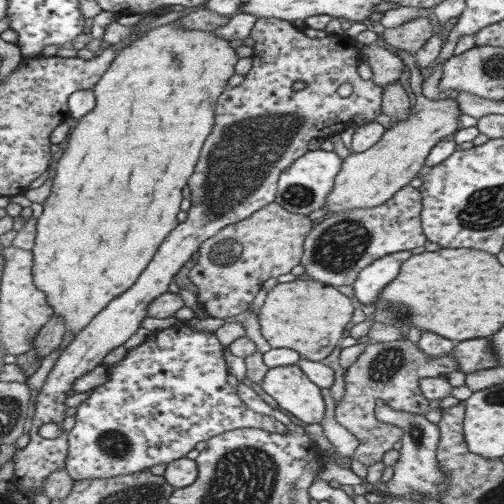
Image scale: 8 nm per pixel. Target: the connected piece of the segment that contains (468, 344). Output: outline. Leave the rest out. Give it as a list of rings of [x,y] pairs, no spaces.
[[[476,338],[457,342],[452,350],[458,370],[466,373],[496,367],[496,358],[488,344],[488,338]]]

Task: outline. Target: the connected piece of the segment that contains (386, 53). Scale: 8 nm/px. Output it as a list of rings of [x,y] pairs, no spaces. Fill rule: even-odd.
[[[377,43],[366,44],[362,48],[362,52],[367,56],[367,61],[372,70],[371,81],[374,85],[384,88],[399,80],[404,68],[404,62],[400,56]]]

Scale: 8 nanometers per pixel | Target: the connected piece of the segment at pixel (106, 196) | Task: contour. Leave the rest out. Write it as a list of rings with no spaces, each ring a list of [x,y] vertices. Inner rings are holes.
[[[168,23],[158,26],[154,29],[146,31],[144,35],[140,35],[138,39],[134,39],[132,43],[128,43],[126,47],[116,51],[116,58],[111,61],[108,70],[101,77],[101,80],[94,86],[93,94],[95,95],[95,108],[88,112],[85,116],[76,120],[76,124],[69,131],[68,149],[56,164],[56,176],[52,182],[50,195],[44,207],[44,213],[37,220],[36,236],[32,255],[34,255],[34,266],[32,266],[32,275],[34,275],[34,283],[40,291],[44,291],[50,307],[52,307],[53,315],[62,315],[64,317],[64,327],[72,334],[80,333],[84,327],[104,308],[120,294],[126,292],[130,288],[148,263],[156,254],[160,244],[164,239],[177,227],[177,215],[181,211],[180,206],[183,199],[184,188],[188,184],[190,175],[194,172],[198,158],[200,158],[200,150],[206,142],[215,121],[215,107],[218,98],[230,88],[228,81],[236,70],[236,62],[238,62],[236,49],[230,45],[230,41],[214,35],[212,31],[204,31],[198,29],[186,29],[180,23]]]

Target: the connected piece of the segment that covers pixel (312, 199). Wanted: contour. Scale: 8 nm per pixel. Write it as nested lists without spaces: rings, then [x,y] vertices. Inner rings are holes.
[[[321,149],[312,150],[300,156],[280,174],[275,202],[293,214],[309,215],[322,209],[328,194],[332,192],[332,186],[334,186],[336,175],[340,172],[342,161],[343,159],[334,151],[325,152]]]

